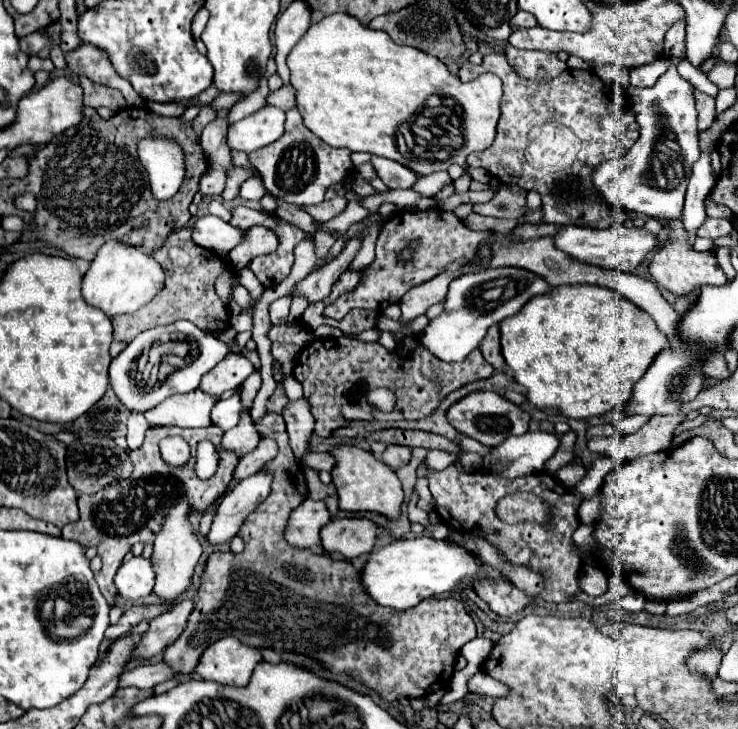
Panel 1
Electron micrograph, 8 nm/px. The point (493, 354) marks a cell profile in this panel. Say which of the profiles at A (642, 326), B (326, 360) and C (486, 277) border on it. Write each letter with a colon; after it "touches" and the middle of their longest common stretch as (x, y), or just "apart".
A: touches (500, 347)
B: touches (486, 359)
C: touches (485, 333)

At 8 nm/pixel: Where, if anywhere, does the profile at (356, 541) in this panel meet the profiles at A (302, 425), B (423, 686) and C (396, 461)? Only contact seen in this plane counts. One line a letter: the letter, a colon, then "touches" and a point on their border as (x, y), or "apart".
A: apart
B: touches (336, 556)
C: apart

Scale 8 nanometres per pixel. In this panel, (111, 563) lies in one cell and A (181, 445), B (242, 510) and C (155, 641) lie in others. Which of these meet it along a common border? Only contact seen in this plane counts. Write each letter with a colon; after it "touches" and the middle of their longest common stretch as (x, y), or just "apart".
A: touches (162, 456)
B: touches (220, 498)
C: apart

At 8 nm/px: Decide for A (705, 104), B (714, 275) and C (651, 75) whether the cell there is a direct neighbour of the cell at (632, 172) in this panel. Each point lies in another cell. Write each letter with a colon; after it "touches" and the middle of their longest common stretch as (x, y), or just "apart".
A: touches (696, 110)
B: touches (670, 219)
C: touches (653, 84)

